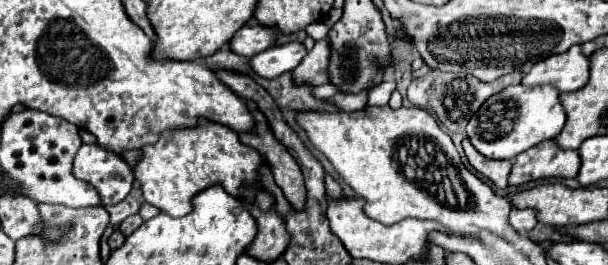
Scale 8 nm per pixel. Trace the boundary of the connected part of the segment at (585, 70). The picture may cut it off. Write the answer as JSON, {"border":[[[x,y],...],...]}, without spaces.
{"border":[[[573,45],[565,53],[551,55],[533,65],[523,77],[523,85],[555,85],[559,91],[577,91],[589,79],[589,57],[581,53],[581,45]]]}

